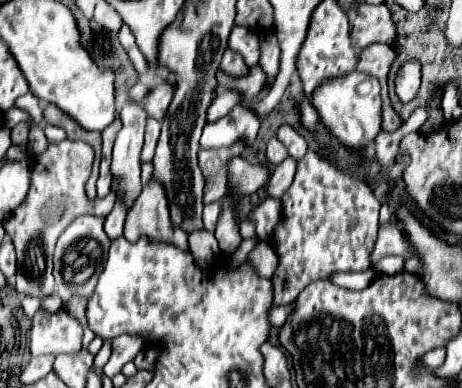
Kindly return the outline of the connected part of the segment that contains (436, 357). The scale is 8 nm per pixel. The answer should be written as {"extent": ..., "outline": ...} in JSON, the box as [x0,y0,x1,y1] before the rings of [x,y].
{"extent":[423,348,445,370],"outline":[[[435,348],[435,350],[431,350],[431,352],[427,352],[427,354],[423,356],[423,362],[427,364],[429,370],[441,366],[443,360],[445,360],[445,348]]]}

